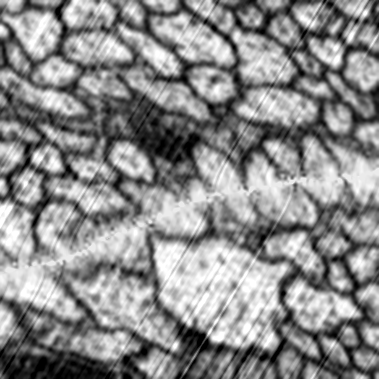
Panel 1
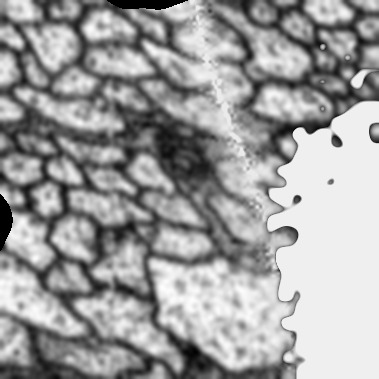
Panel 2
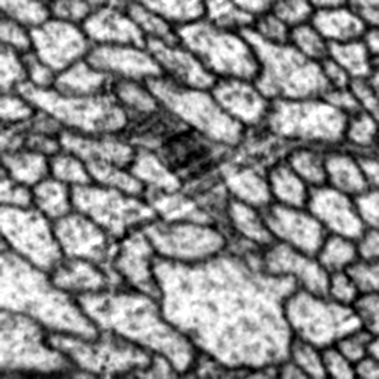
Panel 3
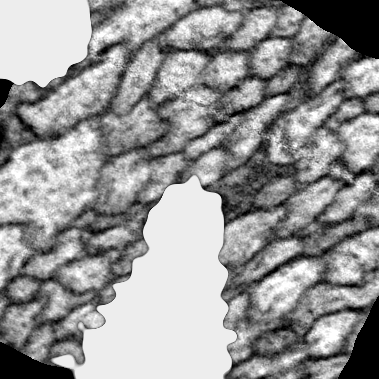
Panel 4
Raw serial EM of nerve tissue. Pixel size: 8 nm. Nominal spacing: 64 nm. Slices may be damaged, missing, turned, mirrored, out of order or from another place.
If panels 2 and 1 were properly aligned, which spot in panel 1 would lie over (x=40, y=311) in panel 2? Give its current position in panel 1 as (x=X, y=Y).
(x=46, y=299)

